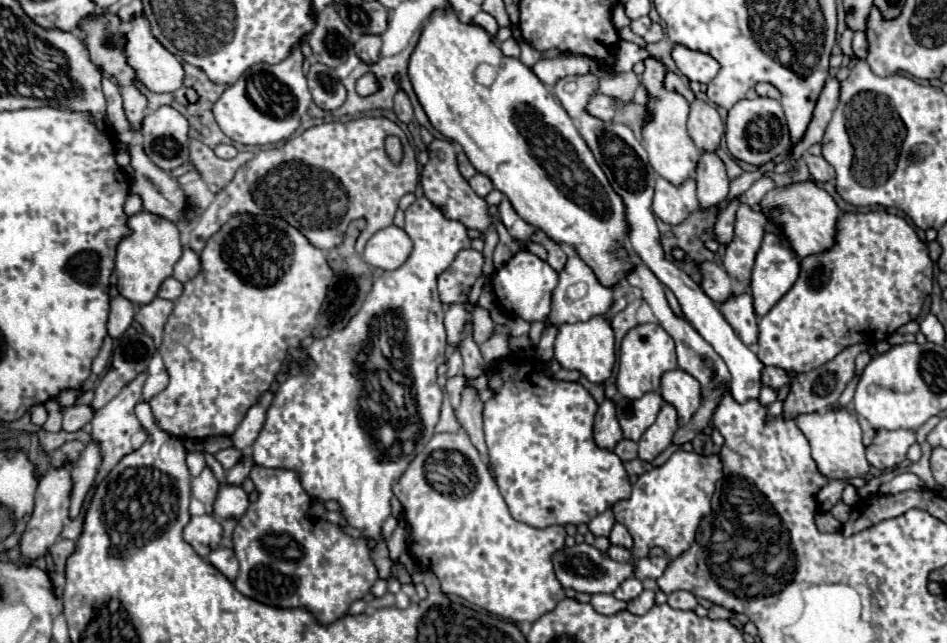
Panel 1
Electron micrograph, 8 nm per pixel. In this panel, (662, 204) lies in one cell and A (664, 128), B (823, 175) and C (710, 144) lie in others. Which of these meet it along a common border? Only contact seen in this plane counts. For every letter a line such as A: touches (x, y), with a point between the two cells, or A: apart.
A: touches (672, 182)
B: apart
C: apart

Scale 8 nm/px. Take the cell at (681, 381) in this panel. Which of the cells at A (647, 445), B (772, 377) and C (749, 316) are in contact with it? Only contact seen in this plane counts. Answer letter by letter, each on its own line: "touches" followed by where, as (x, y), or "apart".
A: touches (675, 410)
B: apart
C: apart

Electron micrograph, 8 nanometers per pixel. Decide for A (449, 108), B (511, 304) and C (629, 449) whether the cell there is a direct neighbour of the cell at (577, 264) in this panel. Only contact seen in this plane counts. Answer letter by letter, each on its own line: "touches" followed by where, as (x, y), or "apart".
A: touches (594, 272)
B: touches (552, 296)
C: apart

